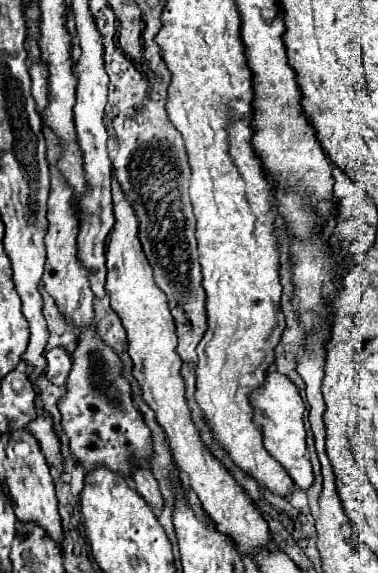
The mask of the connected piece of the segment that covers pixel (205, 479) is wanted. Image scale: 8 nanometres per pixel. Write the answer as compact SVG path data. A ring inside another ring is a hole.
M112 168L112 200L114 200L114 228L106 236L106 292L110 296L110 306L122 320L122 326L128 336L128 354L134 362L134 378L142 388L142 396L146 404L156 412L158 424L164 428L170 448L174 448L176 466L182 470L182 476L188 480L188 486L198 494L202 508L216 524L216 528L232 540L236 540L238 552L242 556L250 556L254 548L270 544L268 524L254 506L254 502L246 496L244 488L236 484L232 474L224 468L224 464L212 456L212 452L202 442L198 428L192 422L192 412L186 402L184 378L180 376L182 360L176 352L178 336L174 318L168 310L166 294L156 286L152 266L144 256L142 244L138 240L138 218L126 200Z

